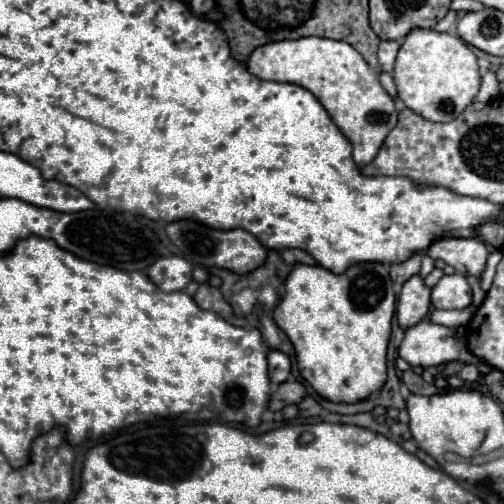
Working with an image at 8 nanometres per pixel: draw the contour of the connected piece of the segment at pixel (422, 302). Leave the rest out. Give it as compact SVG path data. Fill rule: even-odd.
M419 275L411 277L397 301L397 321L403 329L415 327L423 317L427 317L431 307L431 289L423 283Z

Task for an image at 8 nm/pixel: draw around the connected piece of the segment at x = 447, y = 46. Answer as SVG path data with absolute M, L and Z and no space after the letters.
M411 29L403 39L393 79L397 85L397 97L403 105L423 119L451 121L457 119L465 107L469 107L479 93L481 75L475 53L455 35L439 33L435 29Z

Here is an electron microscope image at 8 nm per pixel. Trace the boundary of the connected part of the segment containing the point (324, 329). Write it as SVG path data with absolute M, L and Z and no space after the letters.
M357 263L341 275L297 265L287 277L285 297L273 317L295 347L301 377L327 401L357 403L385 385L393 313L389 265Z

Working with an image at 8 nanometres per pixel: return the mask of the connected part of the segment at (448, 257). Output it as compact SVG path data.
M441 239L427 249L427 255L443 259L447 265L455 267L459 275L479 277L487 265L489 249L477 239Z

